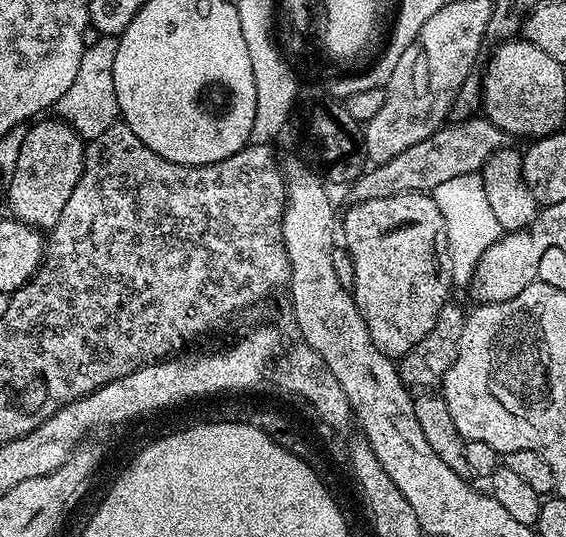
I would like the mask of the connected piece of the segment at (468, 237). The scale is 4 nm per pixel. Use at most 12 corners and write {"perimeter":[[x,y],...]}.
{"perimeter":[[479,181],[431,192],[454,284],[472,284],[503,232]]}

